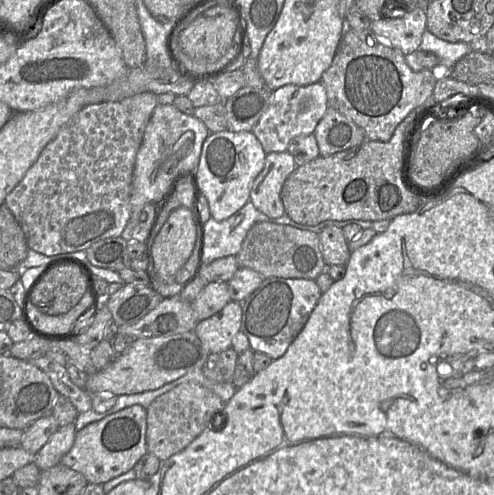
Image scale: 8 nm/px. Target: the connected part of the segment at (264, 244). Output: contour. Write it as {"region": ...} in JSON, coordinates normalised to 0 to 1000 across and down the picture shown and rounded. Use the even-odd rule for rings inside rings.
{"region":[[[522,448],[500,469],[478,515],[484,539],[506,541],[532,562],[632,564],[660,545],[646,473],[553,448]]]}

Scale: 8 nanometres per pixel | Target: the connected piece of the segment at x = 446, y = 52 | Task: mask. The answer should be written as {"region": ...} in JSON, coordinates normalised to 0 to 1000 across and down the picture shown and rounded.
{"region":[[[864,59],[854,71],[848,101],[874,105],[887,115],[889,127],[874,139],[883,154],[907,147],[925,123],[953,105],[949,89],[939,85],[913,87],[893,81]]]}

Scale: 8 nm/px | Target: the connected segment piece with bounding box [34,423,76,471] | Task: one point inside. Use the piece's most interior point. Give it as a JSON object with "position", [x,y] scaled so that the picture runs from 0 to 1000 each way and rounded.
{"position":[123,891]}

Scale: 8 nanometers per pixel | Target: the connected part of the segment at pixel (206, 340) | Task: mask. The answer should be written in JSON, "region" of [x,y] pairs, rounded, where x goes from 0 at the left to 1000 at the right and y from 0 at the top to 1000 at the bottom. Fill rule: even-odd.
{"region":[[[466,608],[427,640],[401,648],[393,671],[425,713],[439,713],[470,701],[472,683],[488,669],[488,612]]]}

